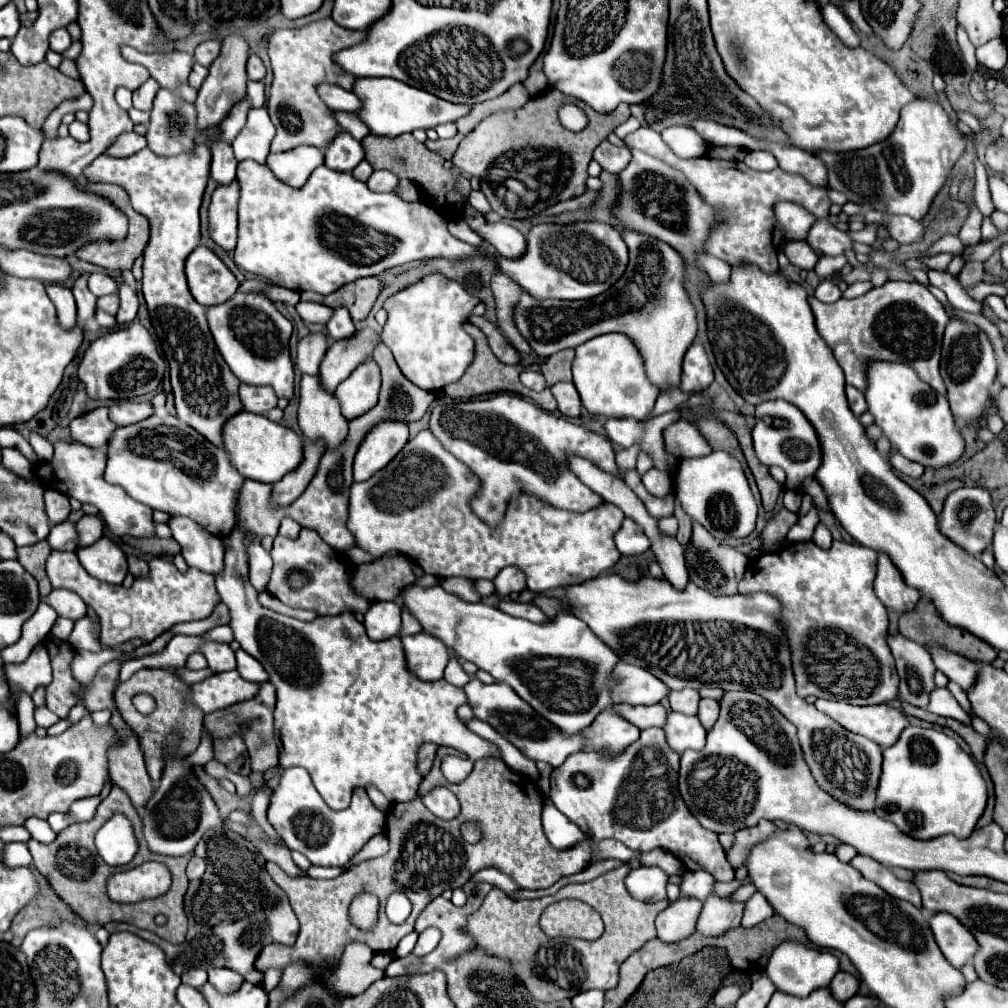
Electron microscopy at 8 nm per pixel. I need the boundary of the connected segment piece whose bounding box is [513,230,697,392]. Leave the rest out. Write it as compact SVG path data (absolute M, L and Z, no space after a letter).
M627 230L623 240L629 246L629 266L609 292L575 302L551 298L533 300L533 296L521 292L513 308L513 322L539 358L549 358L565 348L575 348L601 334L625 334L637 346L651 384L659 392L675 390L681 380L681 360L697 332L695 308L683 288L683 260L669 244L641 232Z

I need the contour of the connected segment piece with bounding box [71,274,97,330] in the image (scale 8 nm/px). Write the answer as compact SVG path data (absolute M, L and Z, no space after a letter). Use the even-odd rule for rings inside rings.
M89 274L79 276L71 290L75 296L75 302L77 302L77 326L81 330L87 330L87 320L95 316L95 302L97 302L97 298L87 288L87 276Z

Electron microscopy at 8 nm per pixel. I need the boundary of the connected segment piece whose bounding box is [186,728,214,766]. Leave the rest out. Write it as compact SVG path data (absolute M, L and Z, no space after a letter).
M203 728L201 742L197 750L189 757L186 757L186 761L194 766L197 765L204 766L213 758L214 758L213 742L209 734L207 733L207 730Z

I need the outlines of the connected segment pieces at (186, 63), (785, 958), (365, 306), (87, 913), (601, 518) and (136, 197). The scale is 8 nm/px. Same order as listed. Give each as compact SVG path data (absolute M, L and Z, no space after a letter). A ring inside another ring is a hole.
M123 46L121 54L129 62L145 66L149 70L151 78L157 80L161 88L169 88L175 94L177 94L179 86L187 82L187 76L195 64L191 54L179 52L179 50L173 50L169 54L143 54L135 48Z
M787 940L773 950L773 954L765 966L765 972L767 972L767 978L775 984L775 988L779 992L805 998L813 990L825 988L833 980L833 976L839 972L839 960L825 950L815 950L815 948L809 948L803 944L795 944L795 942L789 944L789 940Z
M361 278L351 284L345 284L343 288L339 288L333 294L327 294L327 296L321 296L312 291L303 291L300 293L300 299L302 301L311 299L311 301L325 304L329 308L345 306L345 308L349 308L353 320L365 320L377 300L377 296L381 294L381 290L383 290L383 284L377 278Z
M113 786L111 788L111 794L99 804L97 808L97 814L93 820L89 822L79 822L79 824L71 824L67 826L65 830L61 830L57 834L57 840L51 842L51 844L39 844L37 840L29 840L27 842L27 848L31 850L31 856L33 856L33 866L39 870L39 874L43 874L47 878L47 882L51 884L51 888L55 890L55 894L81 918L85 920L87 924L107 924L107 922L127 922L127 924L133 924L137 928L145 928L145 930L151 930L155 932L159 938L171 942L171 944L181 944L185 940L185 932L187 932L187 918L185 918L185 912L183 912L183 896L187 892L187 878L185 878L185 866L191 858L191 854L187 856L181 856L181 858L173 858L173 856L155 856L151 854L145 844L141 842L139 850L137 850L137 856L133 858L133 862L129 862L129 866L121 866L121 868L113 868L113 866L107 866L99 854L95 852L95 846L93 846L93 836L95 832L109 820L109 816L113 816L113 812L123 812L123 816L129 816L131 824L135 828L141 828L141 820L131 804L131 800L127 798L127 794L119 788L119 786ZM147 860L155 860L155 862L163 862L167 864L167 868L171 868L171 874L173 874L173 884L169 888L169 892L165 896L159 896L159 898L153 898L153 900L143 900L143 902L137 902L137 904L117 904L117 902L111 902L105 894L105 880L117 872L117 870L127 870L127 868L135 868ZM157 914L165 914L167 916L167 924L165 926L155 926L153 918Z
M423 430L423 432L419 432L415 438L411 438L411 440L403 446L403 450L401 450L383 470L379 470L377 474L373 474L369 480L365 480L365 482L355 482L355 484L351 486L347 528L349 528L351 534L355 536L359 548L367 550L367 552L373 554L375 558L381 558L381 556L383 556L385 552L389 552L389 550L397 550L397 552L409 556L411 560L417 560L417 564L419 564L427 574L433 574L433 576L437 576L437 578L463 576L463 578L471 578L471 580L481 580L481 578L493 580L503 568L515 566L515 568L519 568L519 570L525 574L527 586L529 586L529 590L535 592L535 594L541 594L541 592L545 592L545 590L549 590L549 588L561 588L561 586L567 586L567 584L579 584L579 582L583 582L583 580L595 578L595 576L599 576L599 574L611 570L611 568L617 564L617 560L621 558L619 550L615 548L613 536L615 536L615 532L619 530L619 526L621 526L625 514L623 514L615 504L607 504L607 502L605 502L605 504L597 506L597 508L591 508L589 512L579 514L579 512L549 506L549 502L545 502L545 500L541 500L541 498L535 498L535 496L529 496L529 494L521 494L521 496L517 498L517 504L515 504L515 498L507 504L507 510L505 510L503 520L501 520L495 528L489 528L489 526L487 526L477 514L473 514L473 510L471 510L471 498L475 496L475 492L477 492L479 488L481 488L481 480L479 480L461 460L457 460L453 454L449 454L449 452L435 440L435 436L433 436L429 430Z
M199 132L193 152L183 152L173 158L157 156L149 148L143 148L129 158L111 158L103 154L85 168L83 176L89 182L121 186L129 194L133 210L149 220L151 236L143 252L143 296L155 334L161 340L163 354L171 368L177 416L201 432L211 444L223 448L223 424L235 416L235 412L243 410L237 394L241 382L233 376L215 348L205 308L189 294L183 272L185 258L199 246L199 206L209 180L211 164L209 142L209 136Z

